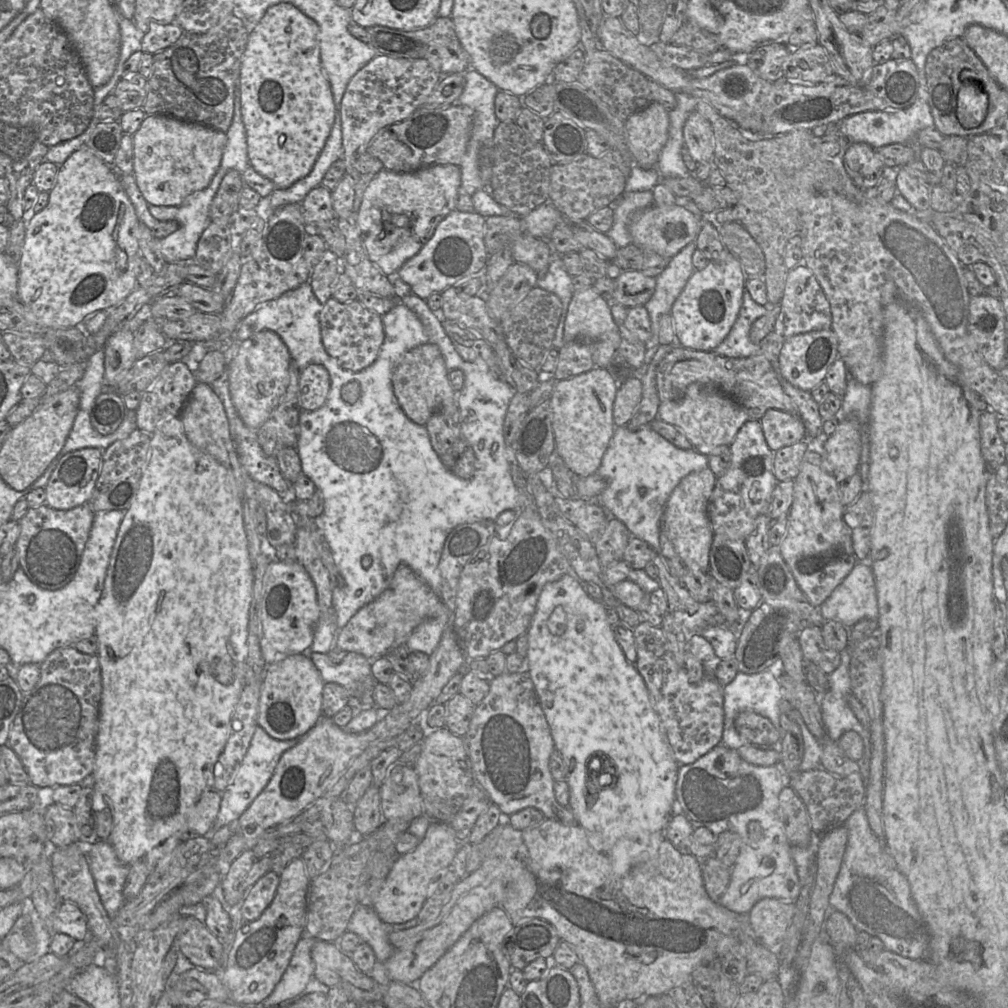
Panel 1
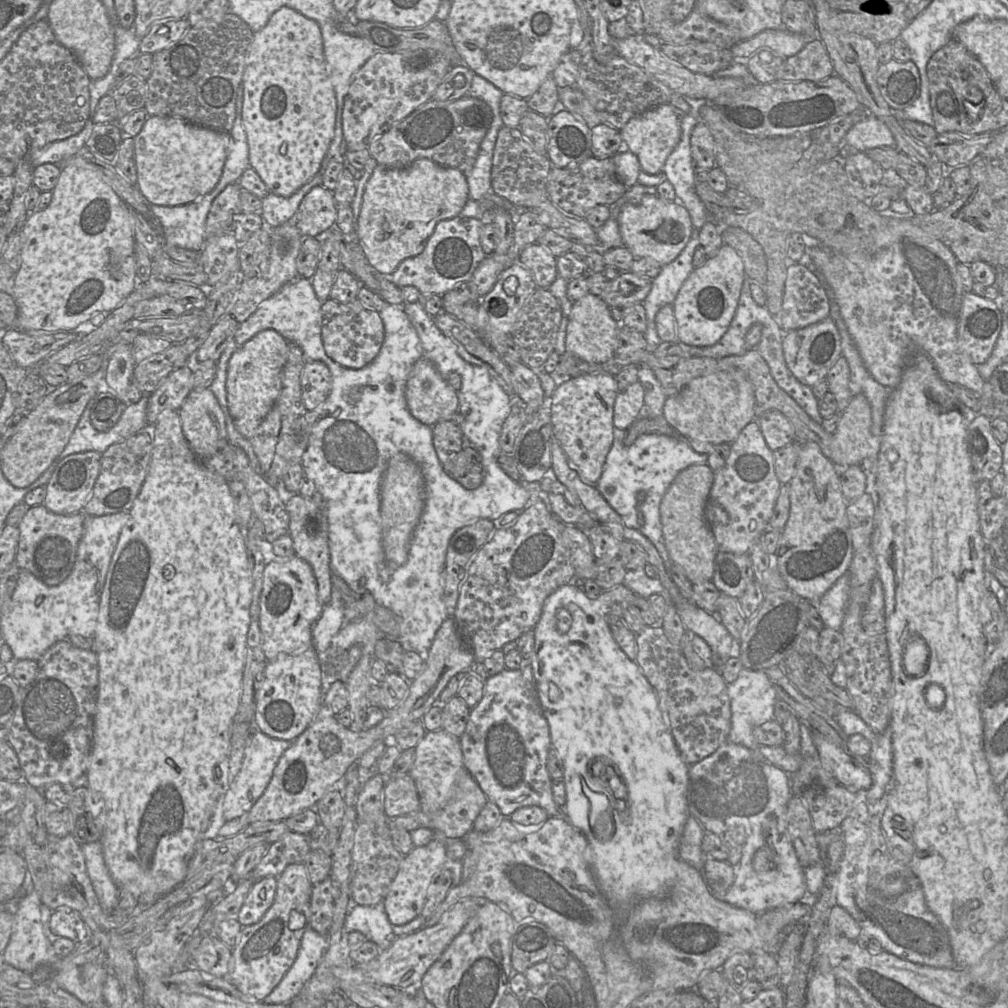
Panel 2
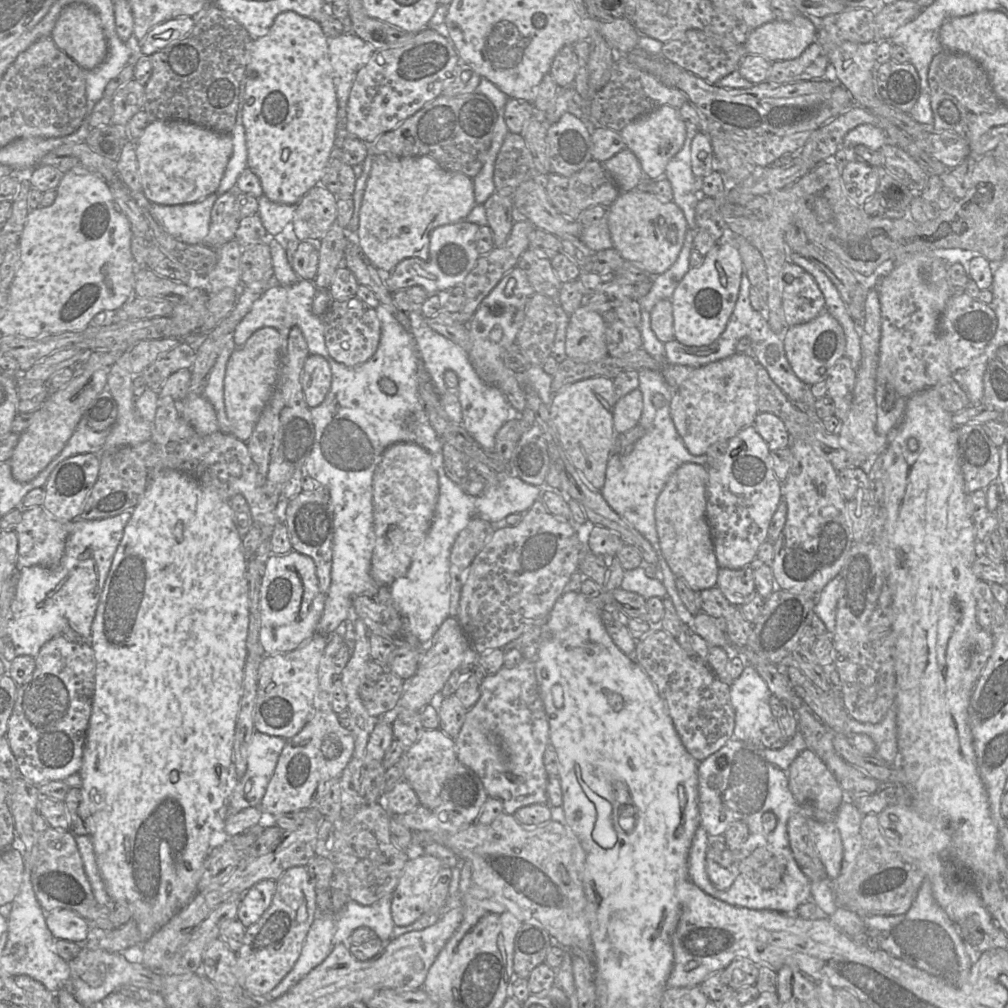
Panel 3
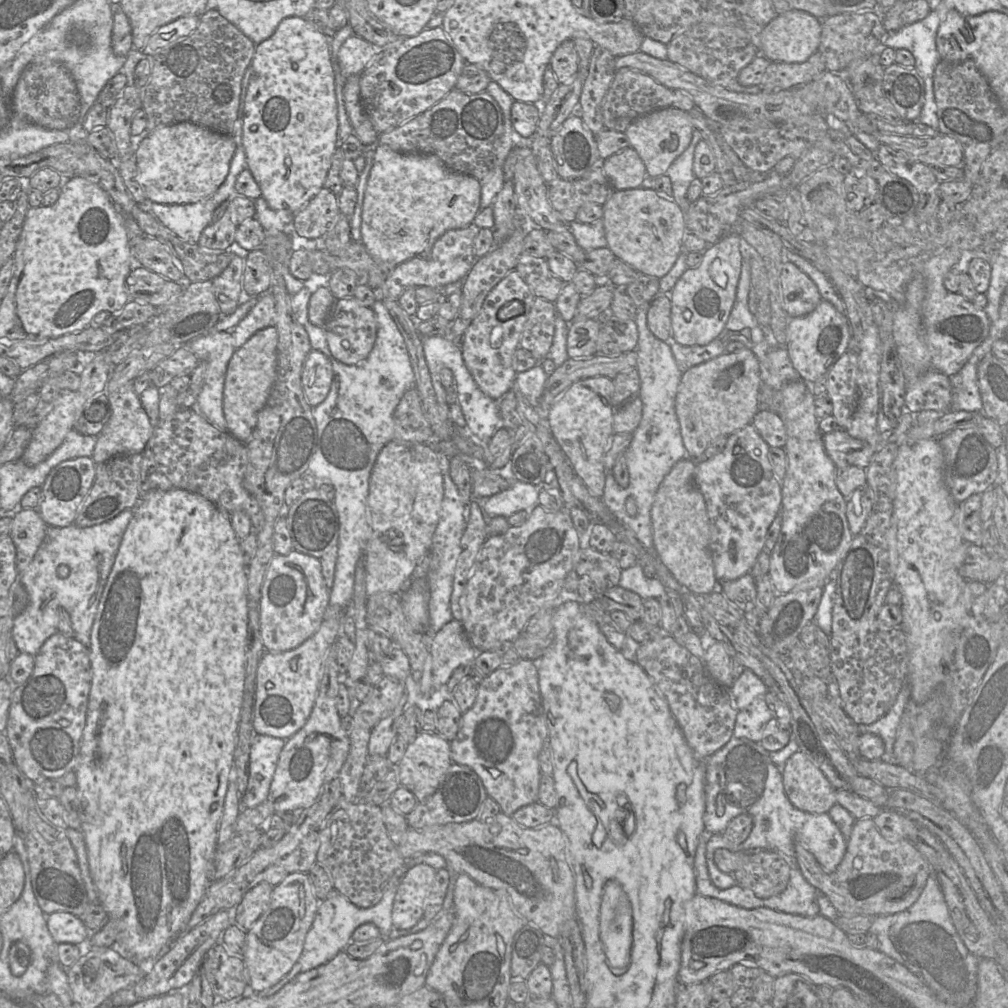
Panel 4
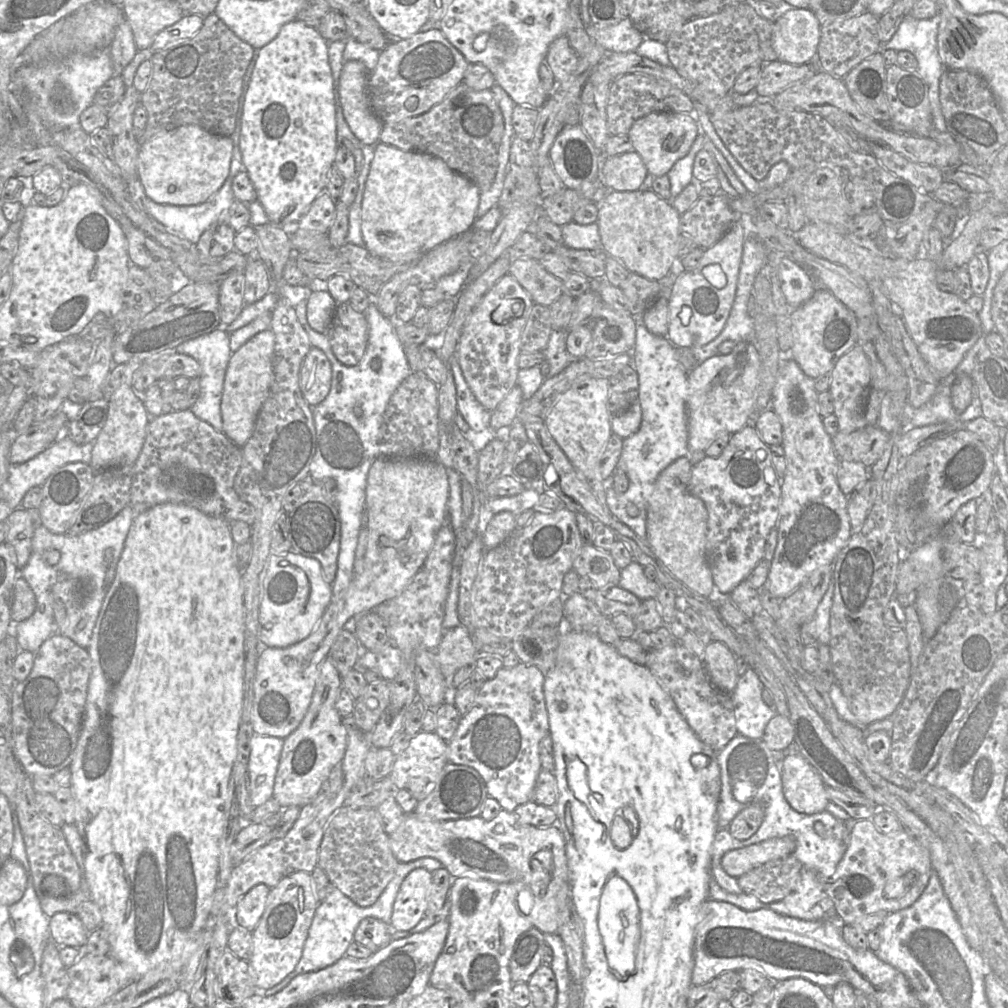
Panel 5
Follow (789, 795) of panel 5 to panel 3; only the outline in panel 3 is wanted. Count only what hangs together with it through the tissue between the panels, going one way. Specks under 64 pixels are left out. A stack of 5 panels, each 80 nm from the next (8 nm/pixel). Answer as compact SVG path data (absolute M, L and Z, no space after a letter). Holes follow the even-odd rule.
M812 750L799 753L787 770L788 787L795 801L835 813L847 794L826 763Z

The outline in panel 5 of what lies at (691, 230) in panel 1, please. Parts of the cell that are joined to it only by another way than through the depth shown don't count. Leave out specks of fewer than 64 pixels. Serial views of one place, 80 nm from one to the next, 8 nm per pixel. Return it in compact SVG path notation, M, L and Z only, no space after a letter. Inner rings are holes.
M652 189L608 191L599 201L597 225L603 250L618 260L630 272L660 281L670 271L677 258L681 215L671 202Z

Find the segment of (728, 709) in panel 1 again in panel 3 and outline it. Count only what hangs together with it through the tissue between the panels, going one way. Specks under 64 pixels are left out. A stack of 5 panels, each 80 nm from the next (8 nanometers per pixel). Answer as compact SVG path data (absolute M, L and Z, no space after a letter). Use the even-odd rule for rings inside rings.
M746 665L739 678L730 685L730 700L735 711L732 738L761 746L762 732L774 719L769 705L771 695L766 682L756 669L751 665Z

